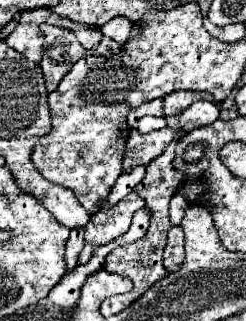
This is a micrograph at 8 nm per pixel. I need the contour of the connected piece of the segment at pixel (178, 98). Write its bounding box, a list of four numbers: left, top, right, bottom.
[162,91,212,117]

